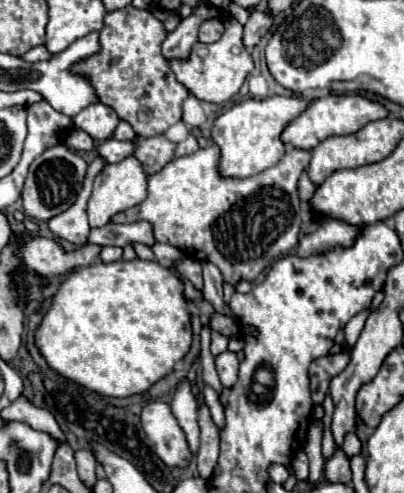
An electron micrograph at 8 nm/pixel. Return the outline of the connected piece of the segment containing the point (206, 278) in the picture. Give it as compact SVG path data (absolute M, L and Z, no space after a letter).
M203 263L203 295L215 307L217 313L231 315L229 307L223 303L223 277L213 263Z

